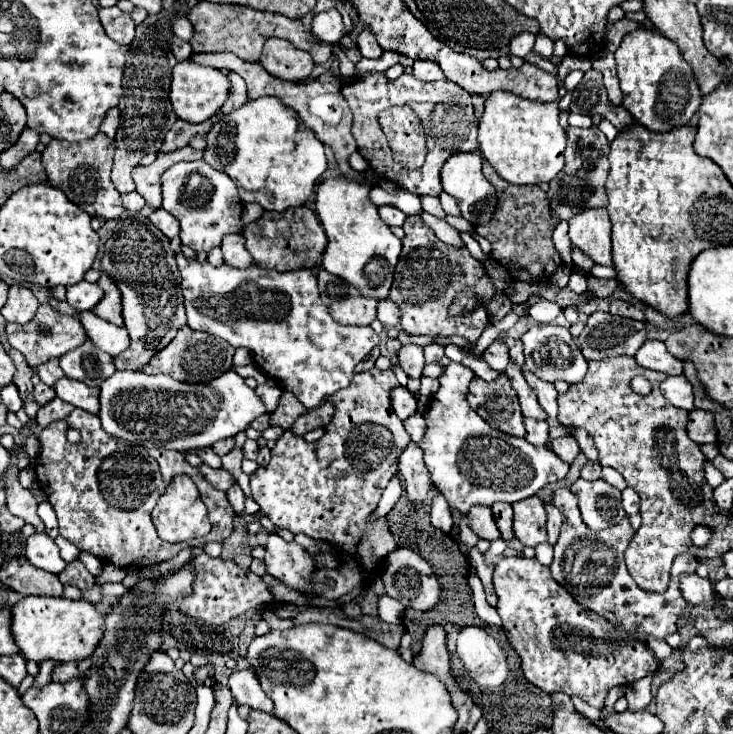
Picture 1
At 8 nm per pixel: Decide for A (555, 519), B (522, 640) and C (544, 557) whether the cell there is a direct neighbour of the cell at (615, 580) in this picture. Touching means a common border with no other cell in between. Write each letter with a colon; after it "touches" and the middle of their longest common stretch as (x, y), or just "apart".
A: touches (562, 519)
B: touches (591, 609)
C: touches (553, 555)

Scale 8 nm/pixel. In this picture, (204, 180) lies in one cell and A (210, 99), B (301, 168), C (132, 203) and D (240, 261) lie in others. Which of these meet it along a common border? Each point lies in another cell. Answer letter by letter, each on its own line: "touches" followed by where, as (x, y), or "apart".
A: apart
B: touches (226, 175)
C: apart
D: touches (228, 234)

